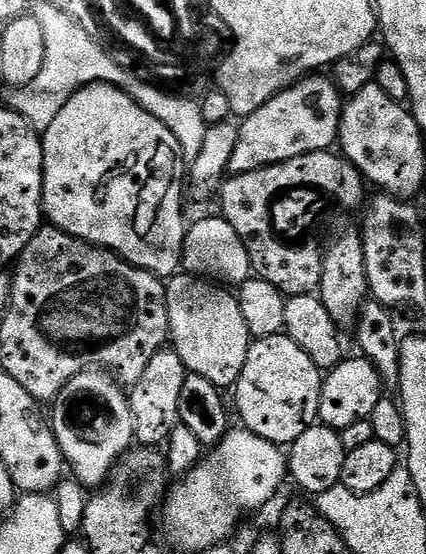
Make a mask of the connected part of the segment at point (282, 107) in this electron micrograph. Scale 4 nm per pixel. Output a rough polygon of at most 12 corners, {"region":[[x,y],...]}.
{"region":[[312,73],[243,116],[232,175],[327,151],[342,96]]}

